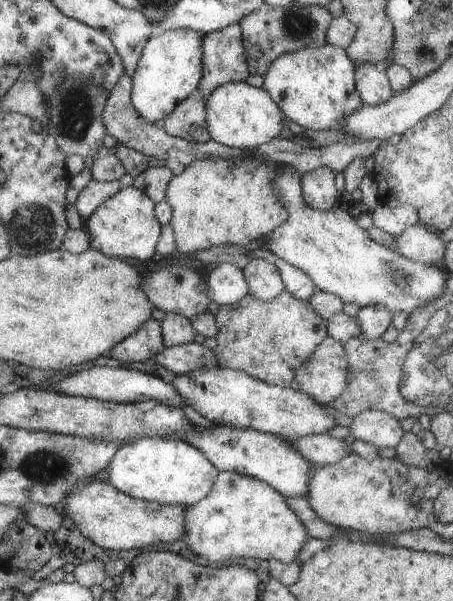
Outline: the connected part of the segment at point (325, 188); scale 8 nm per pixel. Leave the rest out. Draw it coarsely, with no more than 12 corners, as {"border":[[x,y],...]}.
{"border":[[317,167],[301,175],[302,197],[326,211],[337,190],[333,172]]}

